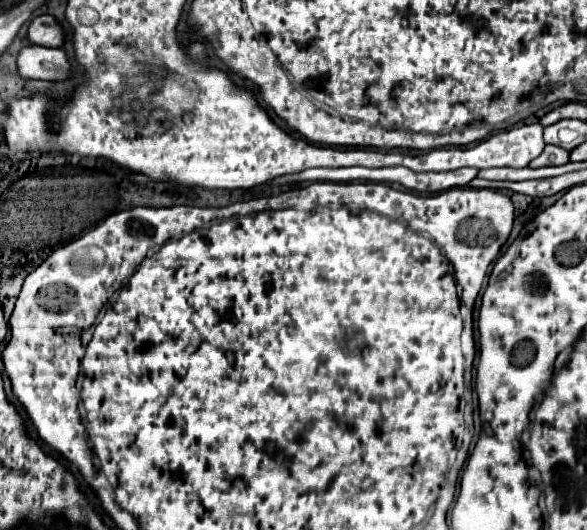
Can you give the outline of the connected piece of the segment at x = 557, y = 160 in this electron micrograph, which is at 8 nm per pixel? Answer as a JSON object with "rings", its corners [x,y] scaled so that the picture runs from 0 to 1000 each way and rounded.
{"rings":[[[930,274],[927,285],[903,304],[903,315],[927,315],[927,311],[961,311],[968,308],[968,285],[947,274]]]}

